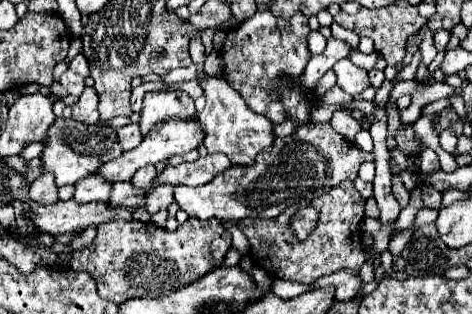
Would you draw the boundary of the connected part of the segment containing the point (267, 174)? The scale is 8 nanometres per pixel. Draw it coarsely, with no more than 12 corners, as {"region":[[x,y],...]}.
{"region":[[331,123],[277,137],[179,209],[201,221],[267,219],[353,181],[373,161]]}

